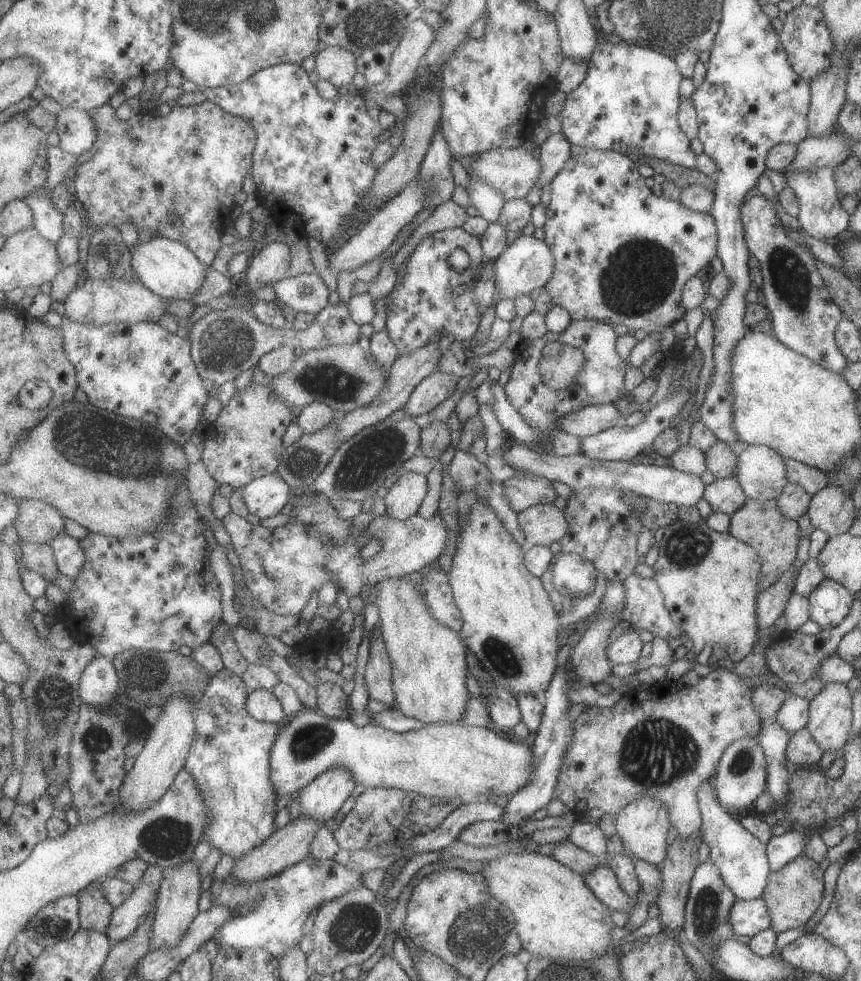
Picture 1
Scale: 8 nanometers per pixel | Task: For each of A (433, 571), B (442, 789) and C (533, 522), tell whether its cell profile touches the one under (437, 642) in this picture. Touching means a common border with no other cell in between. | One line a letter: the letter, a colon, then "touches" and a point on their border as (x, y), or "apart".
A: touches (434, 611)
B: touches (442, 721)
C: apart

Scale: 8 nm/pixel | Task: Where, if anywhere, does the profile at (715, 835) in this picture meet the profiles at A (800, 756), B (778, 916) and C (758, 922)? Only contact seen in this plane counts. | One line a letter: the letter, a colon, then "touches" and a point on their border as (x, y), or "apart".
A: apart
B: touches (766, 883)
C: touches (747, 899)

